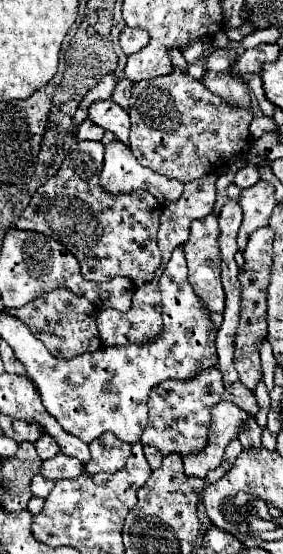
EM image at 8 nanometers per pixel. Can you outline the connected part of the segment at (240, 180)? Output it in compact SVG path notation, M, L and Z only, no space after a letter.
M247 163L245 167L241 167L239 173L235 175L235 183L237 183L241 189L245 189L247 185L251 185L251 183L255 183L255 181L259 181L259 179L261 179L261 177L259 177L259 171L257 171L257 167L251 165L251 163Z

